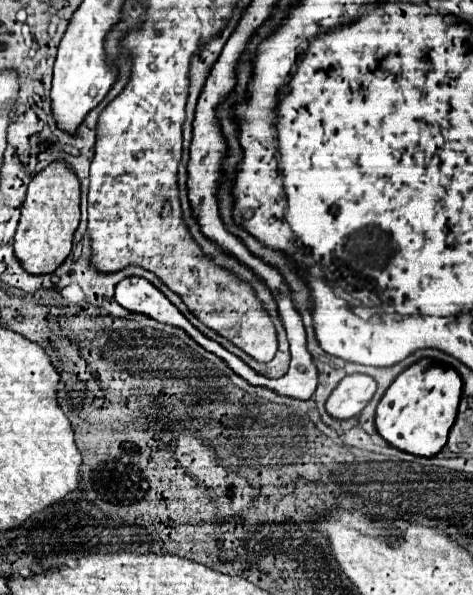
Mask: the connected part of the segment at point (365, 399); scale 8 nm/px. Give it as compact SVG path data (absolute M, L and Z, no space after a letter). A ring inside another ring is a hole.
M366 374L346 376L326 400L326 412L334 418L354 418L372 400L376 392L376 382Z

